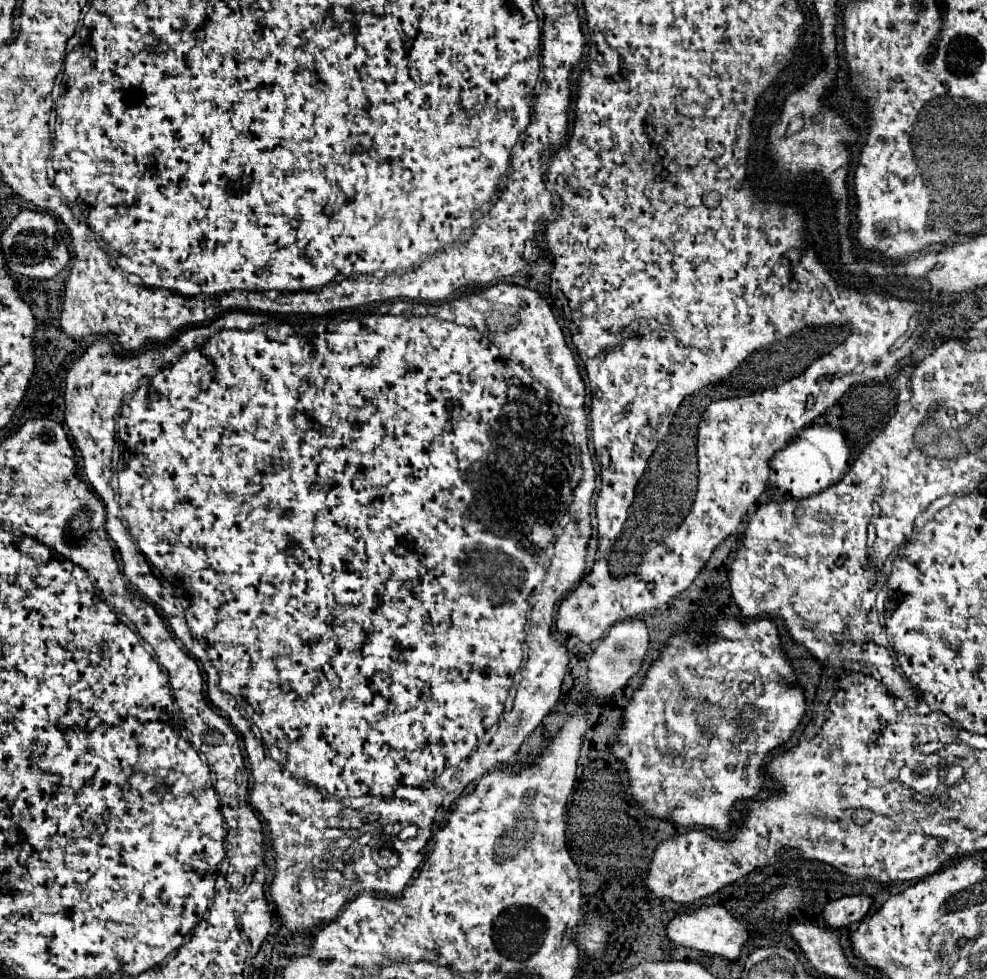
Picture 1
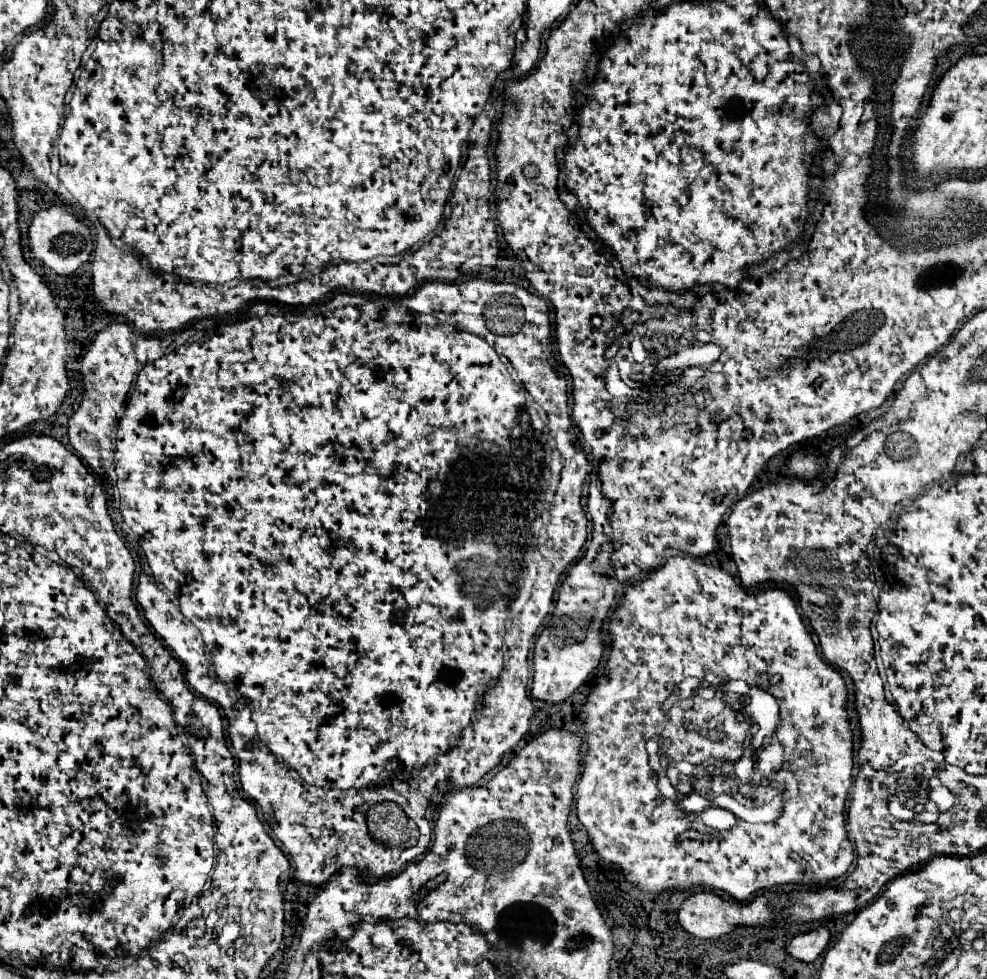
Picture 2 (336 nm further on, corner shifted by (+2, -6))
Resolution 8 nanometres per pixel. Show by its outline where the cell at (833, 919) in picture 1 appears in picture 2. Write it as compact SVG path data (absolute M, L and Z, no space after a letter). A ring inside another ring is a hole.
M821 925L819 929L795 935L787 945L787 953L799 961L811 963L825 951L829 939L831 939L831 931L825 925Z

